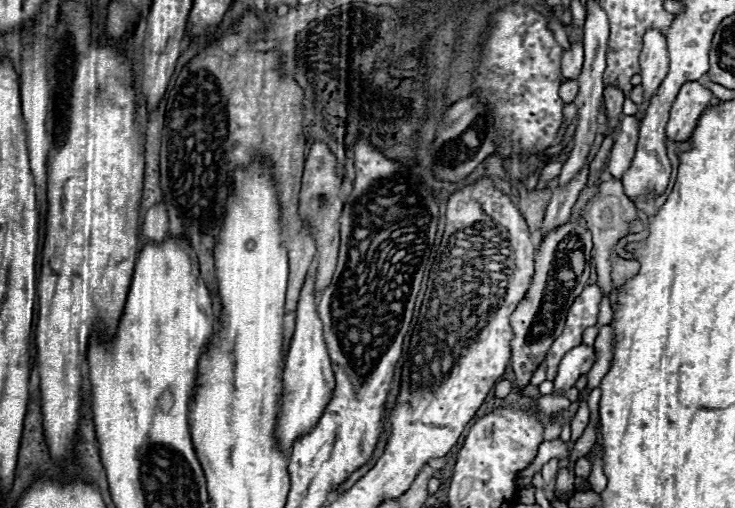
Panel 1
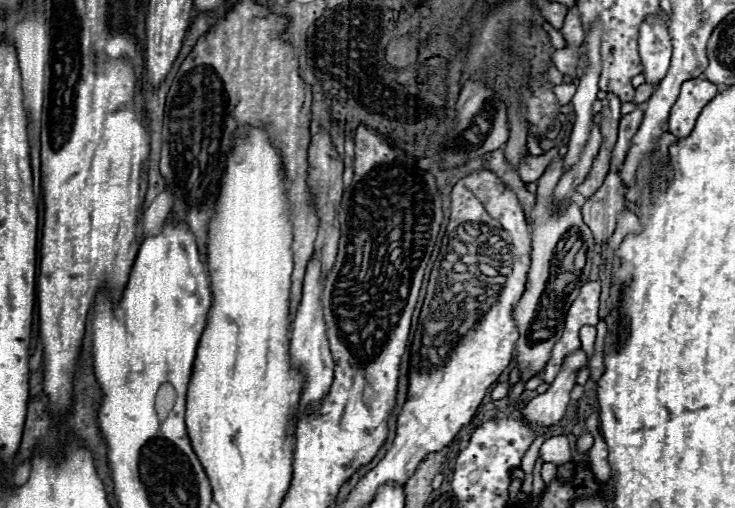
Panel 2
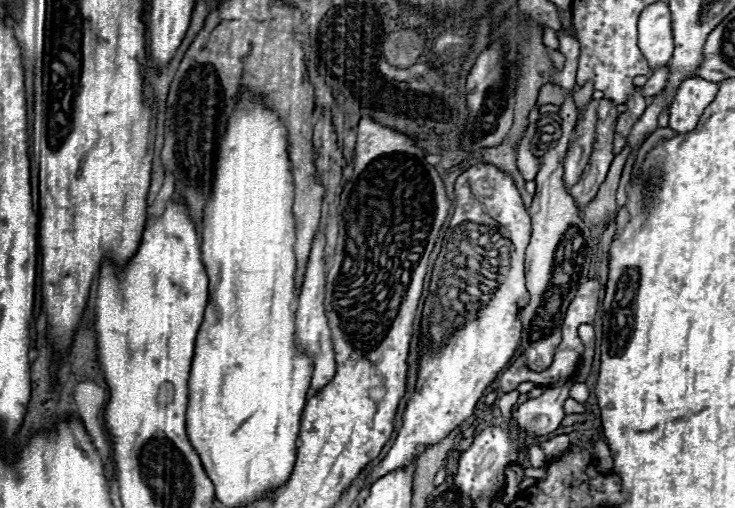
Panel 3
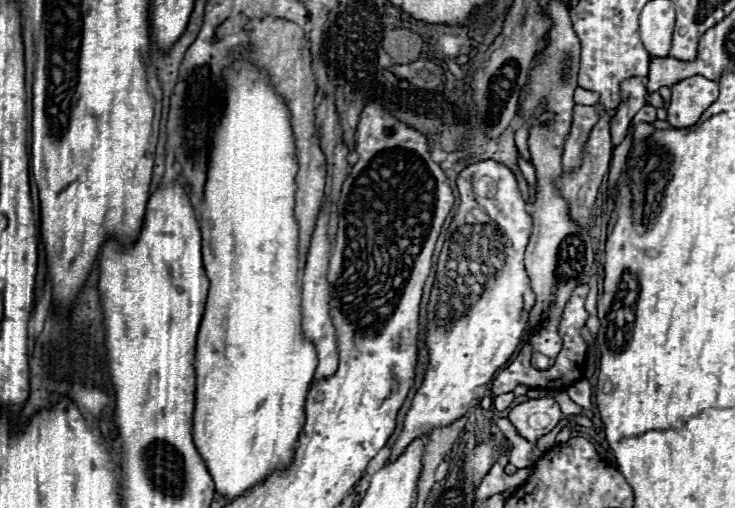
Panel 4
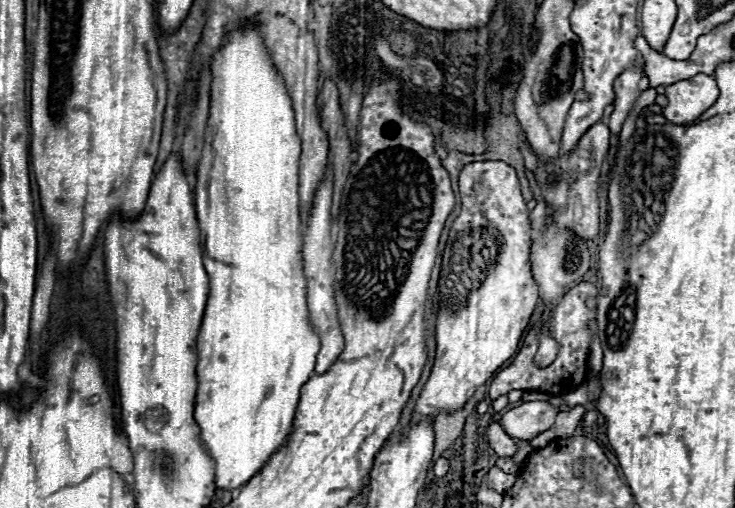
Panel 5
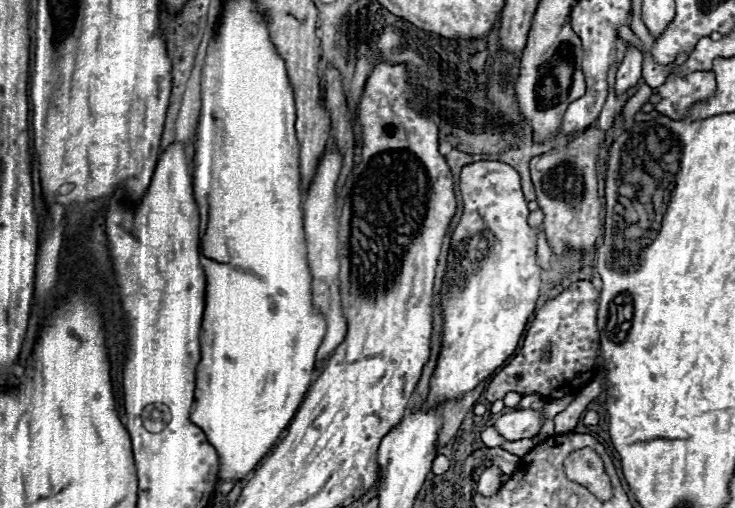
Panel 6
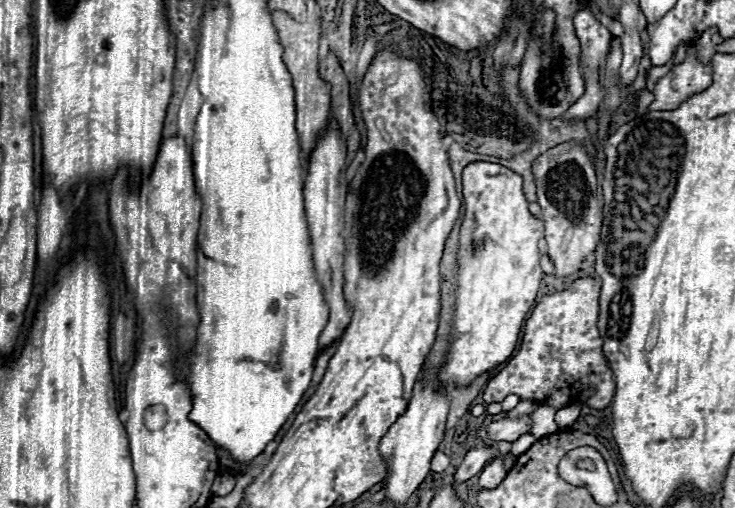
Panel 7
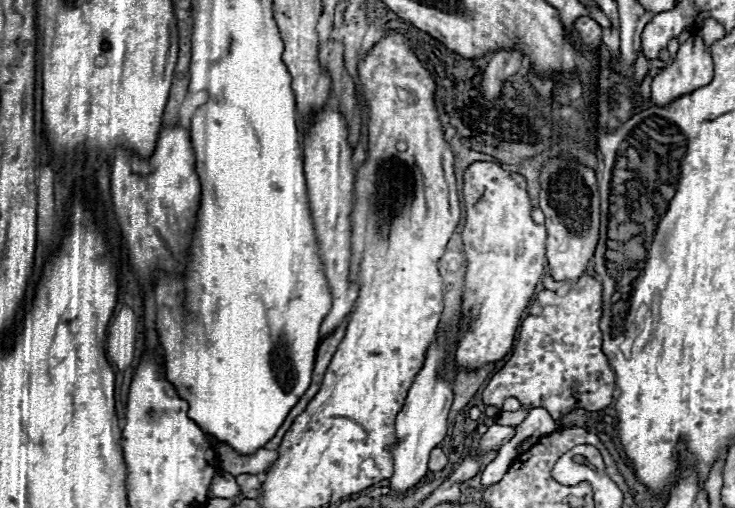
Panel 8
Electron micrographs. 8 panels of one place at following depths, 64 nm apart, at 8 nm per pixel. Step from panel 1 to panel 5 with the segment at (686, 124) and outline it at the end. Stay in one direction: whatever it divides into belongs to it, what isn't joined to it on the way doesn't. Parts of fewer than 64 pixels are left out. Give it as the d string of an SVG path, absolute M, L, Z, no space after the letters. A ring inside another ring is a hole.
M696 74L688 80L678 80L666 86L668 104L662 108L662 114L668 122L694 122L706 106L714 104L718 98L718 86L714 76Z

